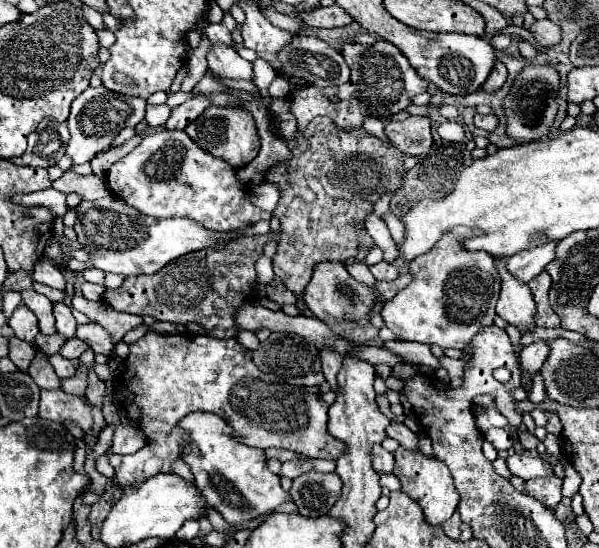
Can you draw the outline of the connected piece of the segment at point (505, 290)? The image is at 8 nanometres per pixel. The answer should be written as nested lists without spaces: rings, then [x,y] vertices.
[[[495,259],[495,267],[501,277],[501,295],[497,301],[497,315],[503,317],[509,325],[517,327],[521,333],[529,333],[535,329],[535,301],[525,283],[517,283],[509,271],[505,271],[507,259]]]

